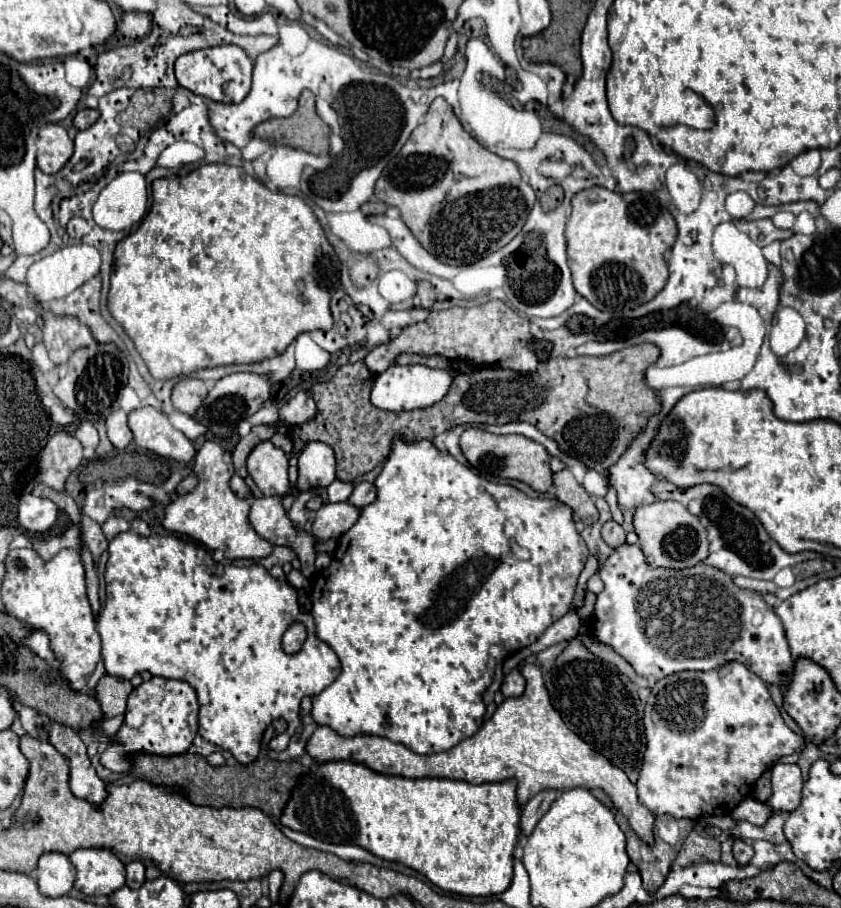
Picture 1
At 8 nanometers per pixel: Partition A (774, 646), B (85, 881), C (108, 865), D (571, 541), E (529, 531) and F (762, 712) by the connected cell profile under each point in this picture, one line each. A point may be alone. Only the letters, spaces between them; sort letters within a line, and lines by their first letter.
A
B C
D E
F

